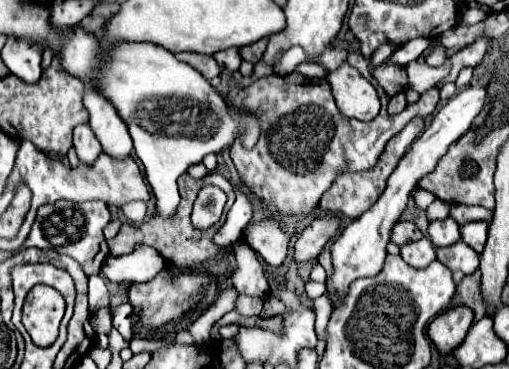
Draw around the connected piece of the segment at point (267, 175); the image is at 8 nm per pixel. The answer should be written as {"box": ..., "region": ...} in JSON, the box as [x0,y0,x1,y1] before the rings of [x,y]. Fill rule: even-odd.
{"box":[230,72,416,216],"region":[[[298,72],[288,76],[272,74],[240,90],[234,104],[254,112],[262,124],[262,134],[254,150],[242,150],[238,144],[230,148],[230,158],[234,160],[242,182],[262,198],[268,210],[282,216],[310,214],[316,208],[318,198],[322,198],[346,166],[350,166],[350,170],[374,168],[386,142],[416,116],[412,112],[406,114],[406,120],[390,116],[386,112],[388,98],[384,90],[378,84],[376,90],[382,110],[370,122],[342,116],[332,98],[330,84],[326,80],[306,78]]]}

